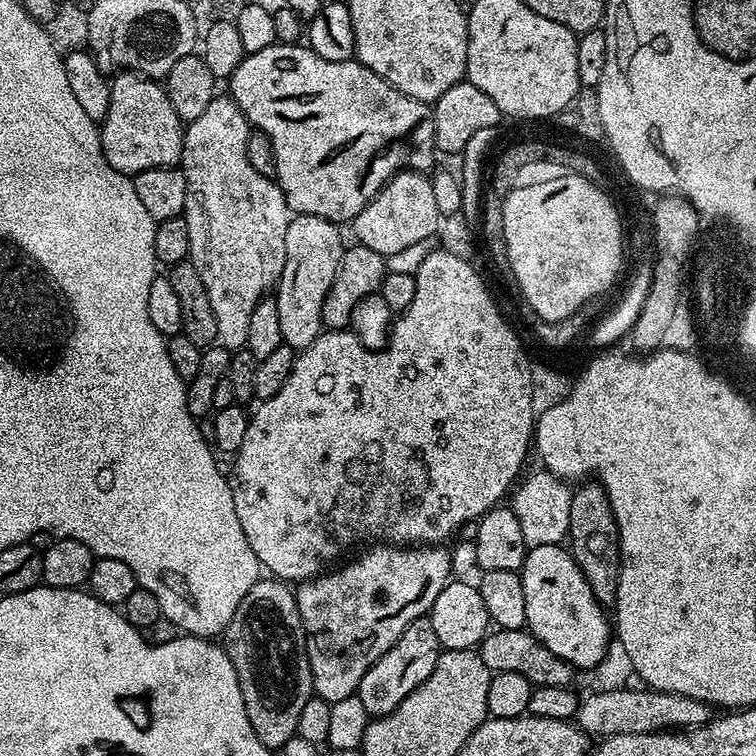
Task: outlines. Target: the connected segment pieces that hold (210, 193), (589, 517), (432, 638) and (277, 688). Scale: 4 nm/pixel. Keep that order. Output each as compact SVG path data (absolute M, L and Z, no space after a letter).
M217 94L210 102L210 106L206 106L206 110L202 110L202 114L198 114L198 118L187 121L184 129L182 171L188 183L188 197L184 203L182 215L186 226L190 230L190 250L188 254L190 262L196 267L202 282L206 286L206 298L210 298L210 310L214 310L216 340L220 346L229 350L243 349L247 345L248 335L250 334L250 314L254 314L254 306L258 306L258 302L265 299L275 289L280 279L280 271L282 271L286 262L286 230L290 219L290 209L279 183L275 179L258 174L258 170L254 170L254 166L250 166L250 162L246 158L244 151L246 150L249 131L250 125L248 119L244 116L243 110L236 105L236 101L228 94Z
M588 483L579 485L573 491L568 546L576 564L583 570L588 584L592 586L592 592L597 596L612 596L615 595L616 584L620 578L620 528L603 485Z
M421 618L413 622L405 632L366 670L366 674L360 679L358 695L362 706L367 710L369 717L375 718L390 714L434 670L441 654L438 634L434 634L434 626L431 619Z
M276 578L257 580L256 585L246 594L246 598L240 600L238 610L234 610L234 618L224 629L222 647L238 674L242 698L246 702L254 734L258 734L258 738L267 748L273 750L281 748L297 731L302 706L314 696L312 671L308 665L308 654L304 646L304 627L300 621L293 589Z

